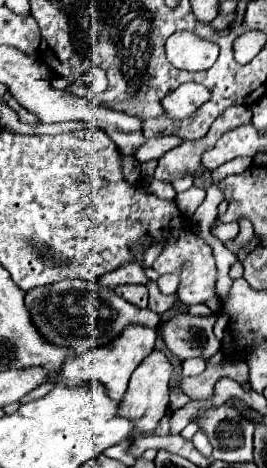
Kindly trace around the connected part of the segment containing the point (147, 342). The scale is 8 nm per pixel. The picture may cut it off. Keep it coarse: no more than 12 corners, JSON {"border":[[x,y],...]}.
{"border":[[131,326],[119,340],[67,360],[63,386],[103,386],[121,400],[157,332]]}

